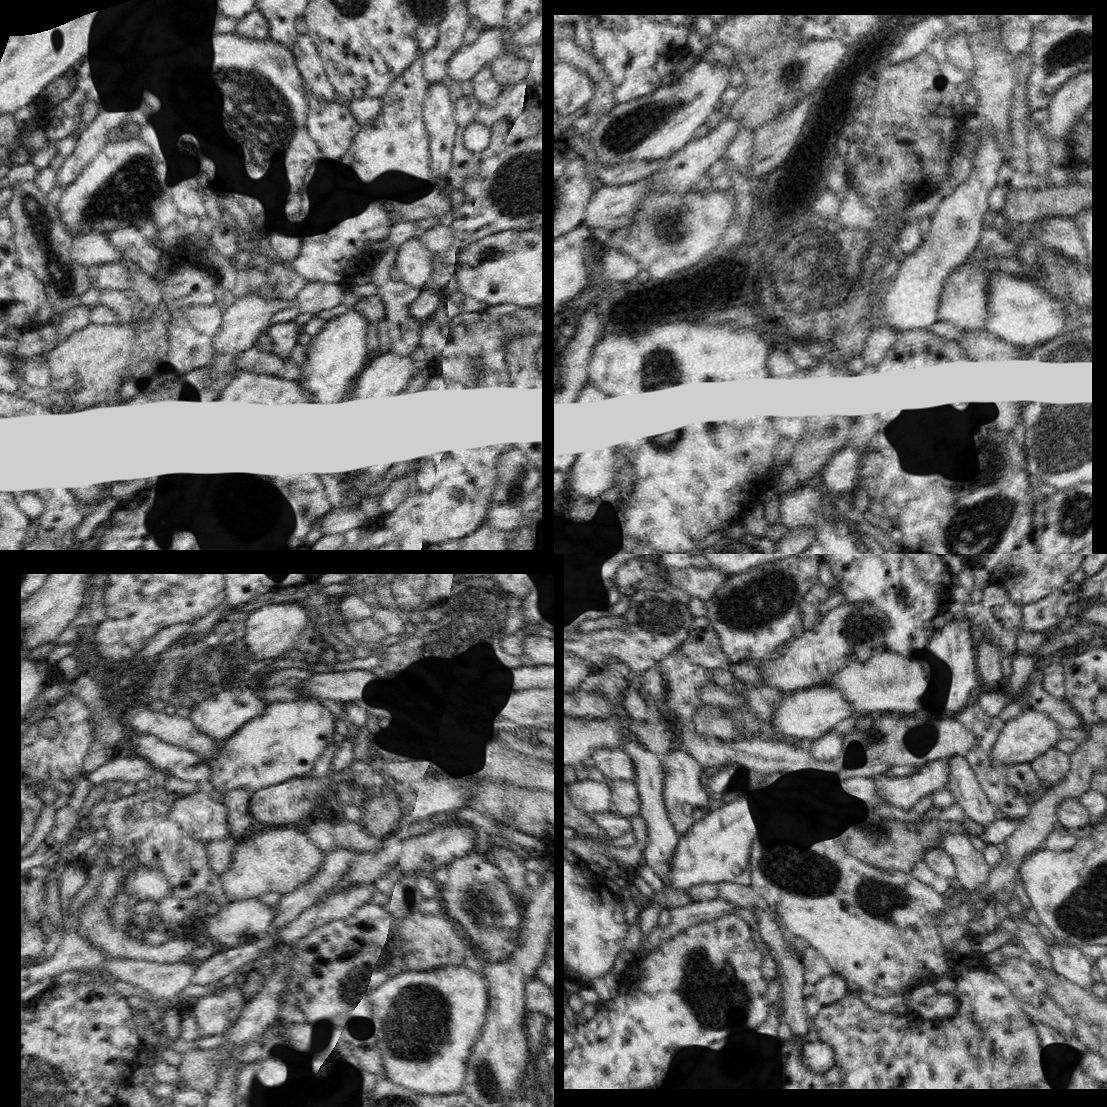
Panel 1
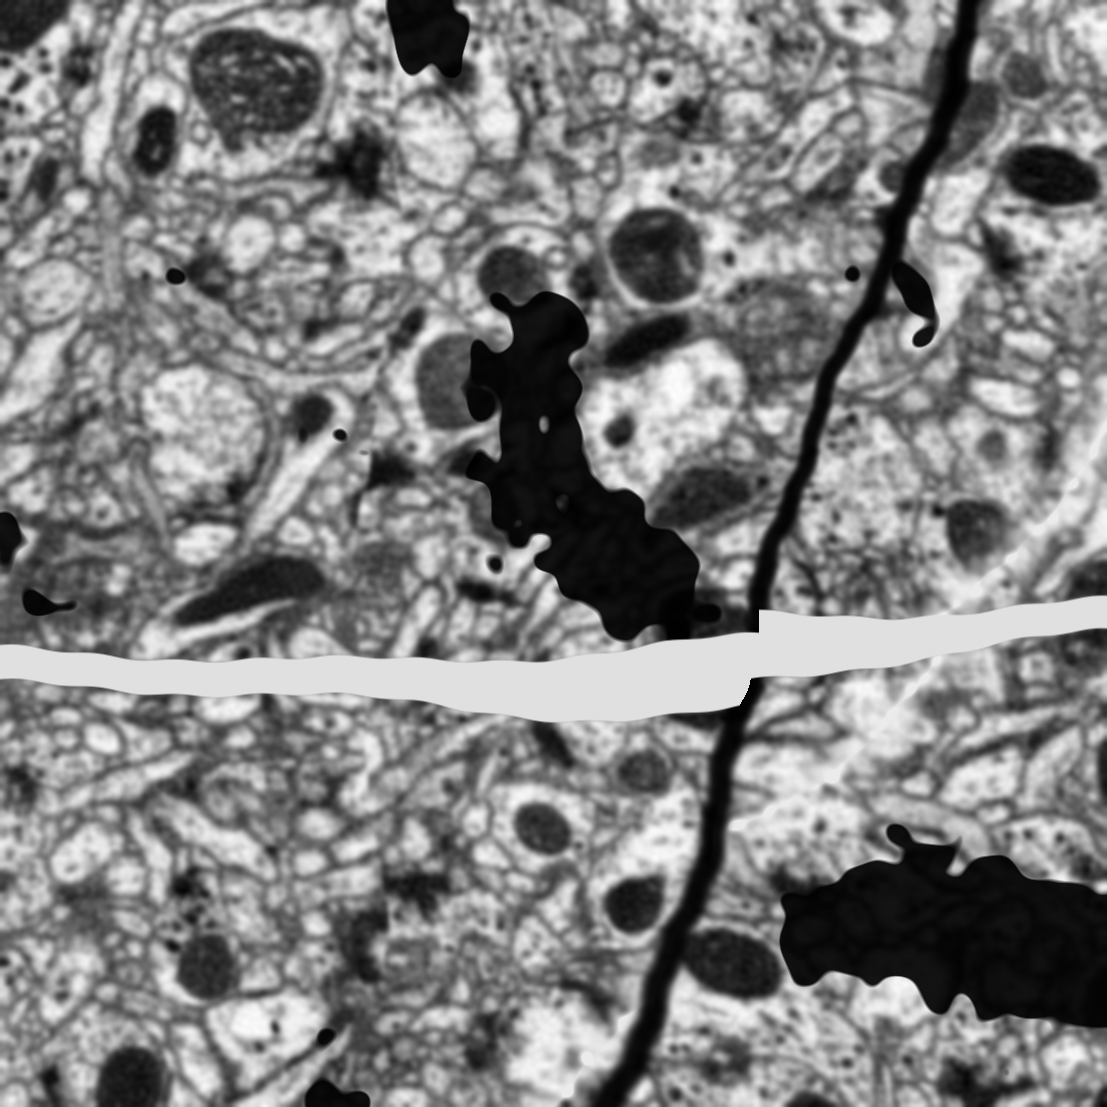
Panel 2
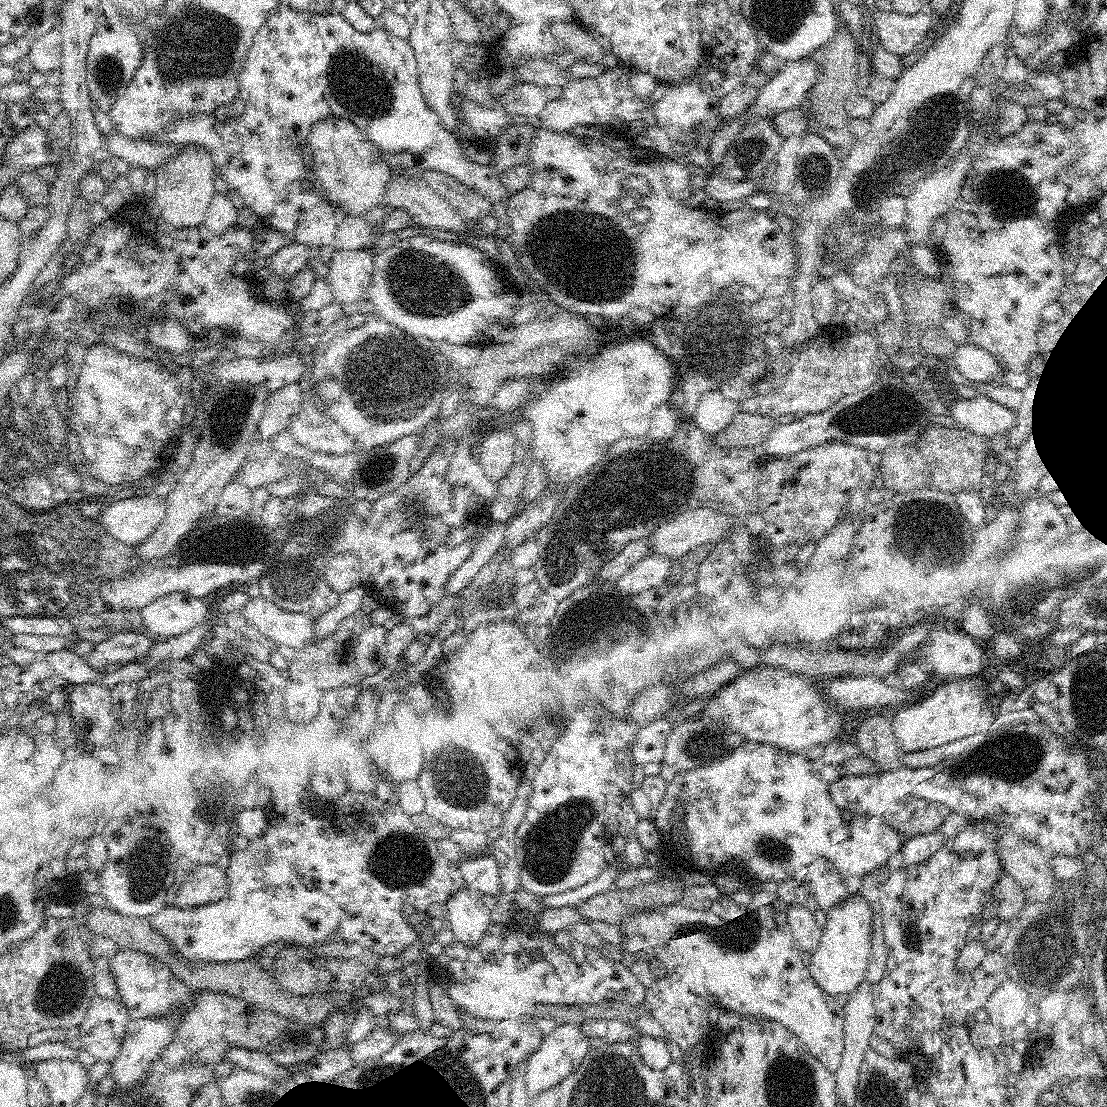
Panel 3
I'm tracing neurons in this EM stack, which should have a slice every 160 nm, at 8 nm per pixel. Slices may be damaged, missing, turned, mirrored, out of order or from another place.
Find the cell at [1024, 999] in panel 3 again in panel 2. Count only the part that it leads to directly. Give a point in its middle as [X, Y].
[1069, 1064]

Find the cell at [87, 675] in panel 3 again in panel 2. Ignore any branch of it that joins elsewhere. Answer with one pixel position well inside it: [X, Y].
[100, 737]

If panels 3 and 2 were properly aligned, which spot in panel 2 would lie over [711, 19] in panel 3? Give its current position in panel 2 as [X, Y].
[778, 4]

